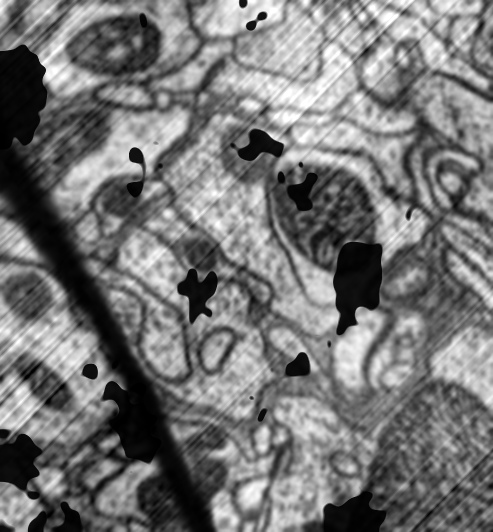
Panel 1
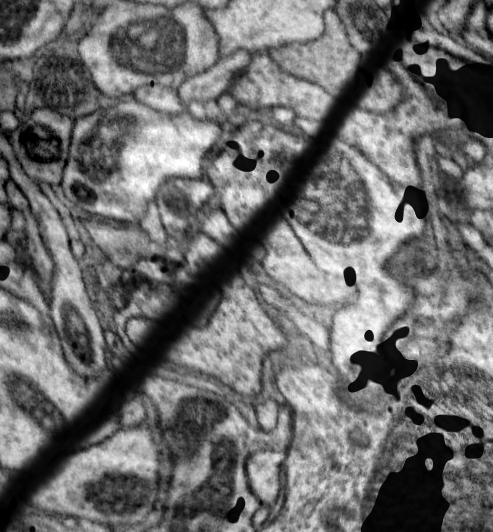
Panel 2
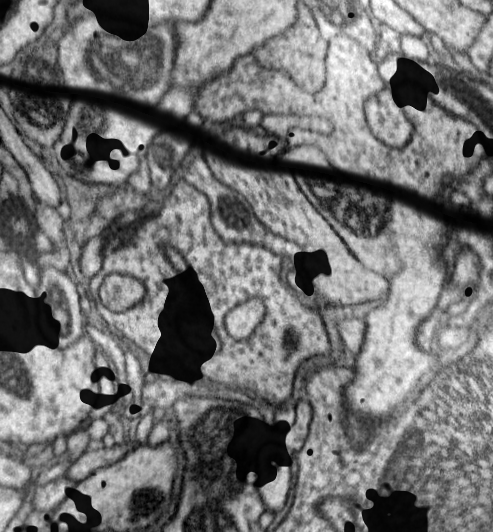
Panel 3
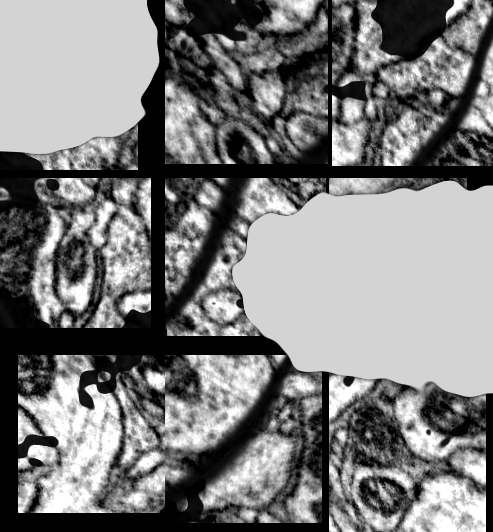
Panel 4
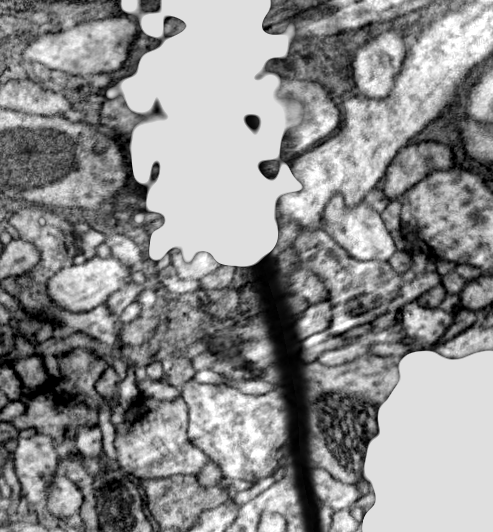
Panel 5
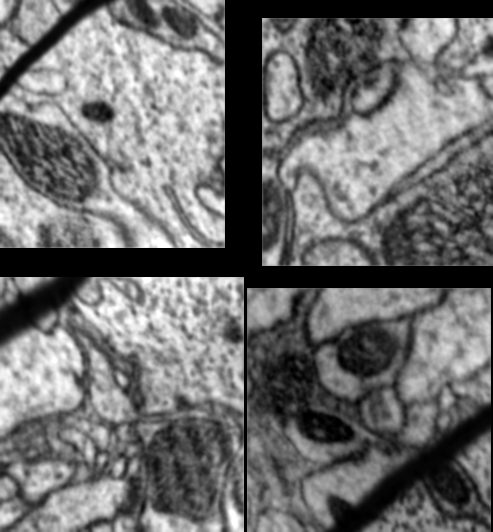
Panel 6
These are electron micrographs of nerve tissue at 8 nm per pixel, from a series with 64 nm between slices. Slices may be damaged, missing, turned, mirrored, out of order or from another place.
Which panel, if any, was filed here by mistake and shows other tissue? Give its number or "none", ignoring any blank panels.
5

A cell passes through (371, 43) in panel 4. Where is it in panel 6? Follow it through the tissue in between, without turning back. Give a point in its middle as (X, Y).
(453, 339)

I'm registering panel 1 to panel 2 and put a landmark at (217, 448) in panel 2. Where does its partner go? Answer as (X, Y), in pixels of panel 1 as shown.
(203, 478)

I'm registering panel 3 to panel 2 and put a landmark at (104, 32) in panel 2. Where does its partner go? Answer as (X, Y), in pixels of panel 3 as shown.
(85, 36)

